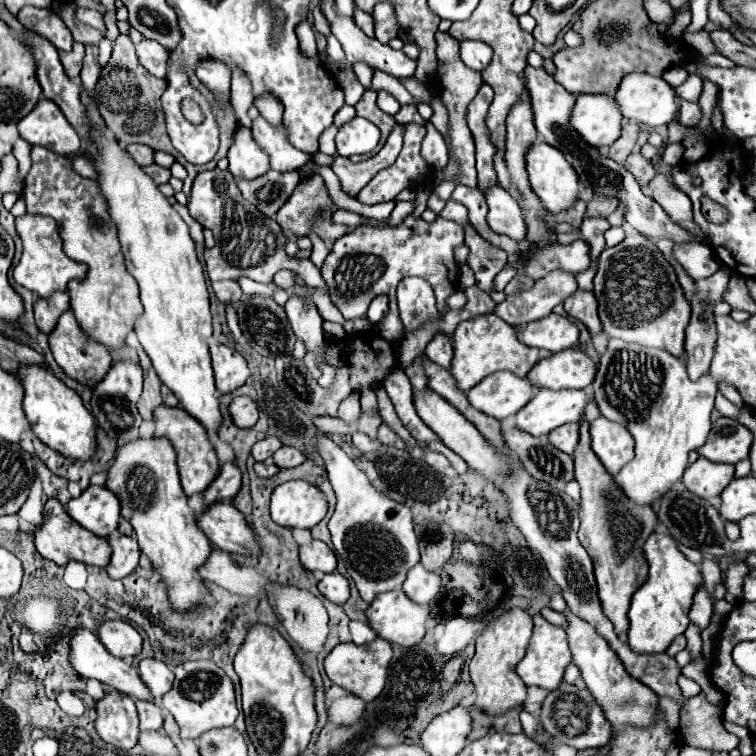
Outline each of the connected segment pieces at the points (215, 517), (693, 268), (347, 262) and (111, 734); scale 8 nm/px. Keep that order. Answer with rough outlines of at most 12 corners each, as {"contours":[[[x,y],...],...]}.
{"contours":[[[231,502],[197,516],[209,542],[229,554],[255,556],[259,546]],[[673,244],[673,260],[693,280],[713,276],[721,262],[711,246]],[[411,214],[333,244],[321,274],[345,320],[407,276],[439,310],[453,294],[465,228]],[[111,688],[97,700],[95,730],[119,750],[137,744],[137,710]]]}

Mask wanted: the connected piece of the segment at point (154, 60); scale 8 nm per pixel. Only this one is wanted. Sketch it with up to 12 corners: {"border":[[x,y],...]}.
{"border":[[153,42],[135,44],[139,64],[165,78],[167,50]]}

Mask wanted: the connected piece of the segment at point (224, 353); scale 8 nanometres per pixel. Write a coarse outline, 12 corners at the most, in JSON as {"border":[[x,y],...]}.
{"border":[[211,344],[215,384],[229,394],[245,384],[249,366],[235,348]]}

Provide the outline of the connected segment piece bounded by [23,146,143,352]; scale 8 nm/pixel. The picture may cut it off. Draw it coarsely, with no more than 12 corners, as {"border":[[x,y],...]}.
{"border":[[33,146],[23,198],[89,266],[69,282],[91,342],[123,348],[143,312],[95,180]]}

